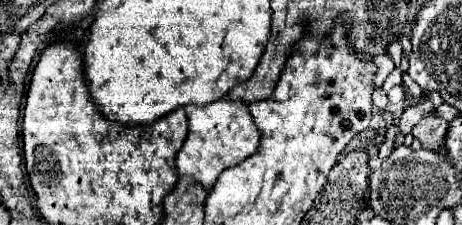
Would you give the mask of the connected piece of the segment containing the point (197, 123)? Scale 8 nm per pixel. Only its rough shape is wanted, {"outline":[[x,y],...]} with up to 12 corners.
{"outline":[[241,100],[187,106],[177,170],[211,190],[259,146]]}

